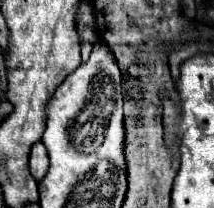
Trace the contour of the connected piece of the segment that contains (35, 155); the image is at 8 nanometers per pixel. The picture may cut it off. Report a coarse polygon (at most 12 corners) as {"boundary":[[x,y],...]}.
{"boundary":[[43,142],[31,148],[33,178],[41,180],[49,166]]}

